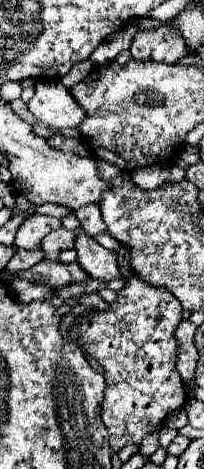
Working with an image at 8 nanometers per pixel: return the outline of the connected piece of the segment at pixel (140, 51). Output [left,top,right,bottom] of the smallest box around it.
[130,28,184,64]

